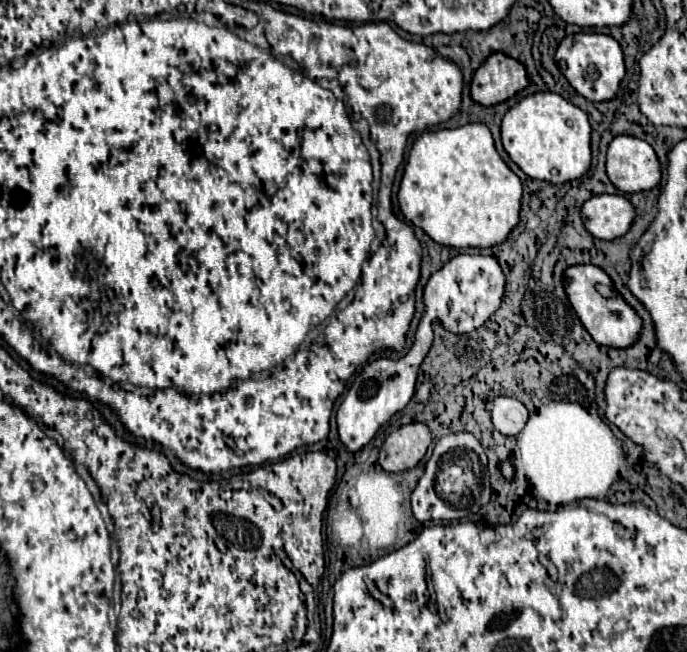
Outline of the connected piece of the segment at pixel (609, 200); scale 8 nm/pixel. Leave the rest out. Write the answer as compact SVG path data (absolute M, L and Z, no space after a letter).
M600 194L584 202L582 218L586 230L592 236L602 240L614 240L630 230L636 218L636 210L626 196Z

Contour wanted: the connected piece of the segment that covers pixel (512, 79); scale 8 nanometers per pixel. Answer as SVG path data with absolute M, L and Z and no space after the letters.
M492 54L472 78L472 100L484 106L506 102L530 84L526 66L506 54Z

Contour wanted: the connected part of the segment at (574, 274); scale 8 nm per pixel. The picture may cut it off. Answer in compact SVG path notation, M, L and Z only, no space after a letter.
M592 264L590 266L570 266L570 270L566 270L566 276L570 280L566 284L570 304L574 312L578 314L578 318L582 320L584 328L590 332L590 336L598 344L610 346L610 348L628 348L638 340L642 332L640 316L620 294L616 294L610 276L602 268L592 266Z

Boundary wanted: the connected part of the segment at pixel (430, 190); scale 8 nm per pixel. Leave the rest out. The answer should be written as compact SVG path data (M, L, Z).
M484 124L424 132L412 146L398 192L406 220L422 228L434 242L452 248L492 248L502 244L520 224L520 178L498 156Z

